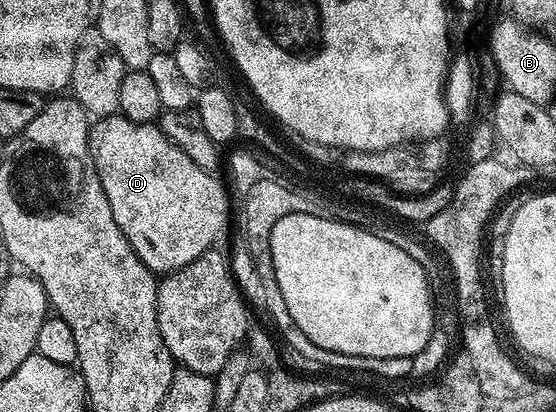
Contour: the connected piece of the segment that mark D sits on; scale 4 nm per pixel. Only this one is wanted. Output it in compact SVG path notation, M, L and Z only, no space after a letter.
M122 114L102 116L90 127L89 145L91 146L93 161L97 167L97 173L101 179L103 194L107 194L107 202L111 202L111 214L115 218L119 230L123 230L127 242L131 242L135 254L151 271L153 271L153 273L168 274L170 272L178 272L183 266L195 262L195 258L199 258L205 252L210 251L210 249L216 245L217 240L223 236L231 220L230 197L227 195L227 192L225 196L224 190L221 189L220 182L216 180L218 177L212 172L199 170L199 166L195 166L195 162L191 162L191 158L187 158L187 154L183 154L183 150L179 150L179 146L175 146L161 133L160 127L158 127L156 123L137 124L135 121L127 119Z

